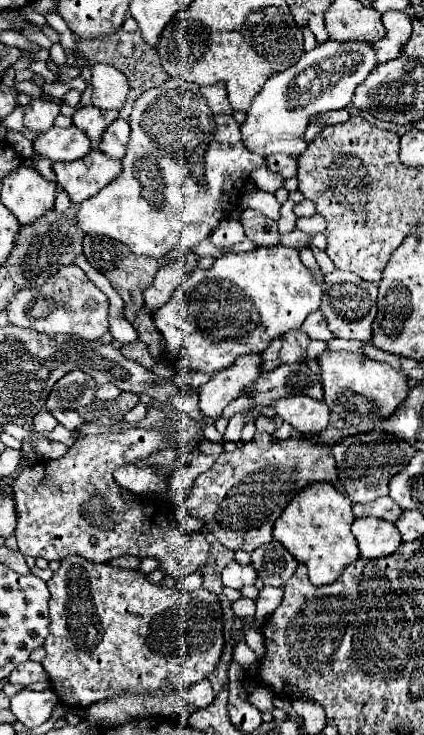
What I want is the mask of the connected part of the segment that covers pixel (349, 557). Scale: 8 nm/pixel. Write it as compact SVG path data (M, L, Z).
M320 483L320 487L308 487L304 495L296 495L296 499L284 509L284 515L276 519L274 539L282 543L300 565L306 565L310 583L322 587L334 583L344 567L360 557L356 539L350 531L352 521L350 499L330 483Z

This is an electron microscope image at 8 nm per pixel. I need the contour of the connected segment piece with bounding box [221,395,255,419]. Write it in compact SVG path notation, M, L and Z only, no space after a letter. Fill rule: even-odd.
M242 395L238 397L238 399L234 399L233 401L231 401L226 406L221 416L224 416L227 419L230 419L232 415L238 412L245 411L246 409L253 407L253 406L255 406L254 401L252 401L252 399L250 399L250 397L248 397L247 395Z

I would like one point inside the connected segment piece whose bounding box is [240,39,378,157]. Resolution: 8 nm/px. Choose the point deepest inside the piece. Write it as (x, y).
(324, 79)

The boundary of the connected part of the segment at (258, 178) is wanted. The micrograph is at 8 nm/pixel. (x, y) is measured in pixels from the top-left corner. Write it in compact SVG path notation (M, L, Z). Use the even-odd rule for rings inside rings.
M264 163L262 167L252 169L250 179L254 179L254 181L256 181L256 185L258 185L262 191L268 191L268 193L274 193L274 191L276 191L276 189L280 189L280 187L282 187L282 183L284 183L284 179L282 179L278 173L270 171L266 163Z

